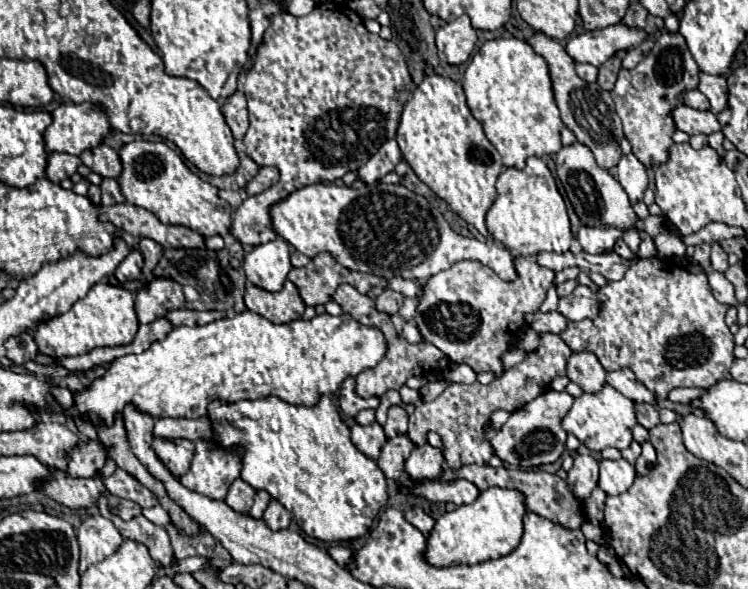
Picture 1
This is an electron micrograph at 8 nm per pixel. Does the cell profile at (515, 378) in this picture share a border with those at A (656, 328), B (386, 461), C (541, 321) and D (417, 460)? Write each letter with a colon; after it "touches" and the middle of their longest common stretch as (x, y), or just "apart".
A: touches (566, 343)
B: touches (410, 440)
C: touches (551, 333)
D: touches (444, 458)

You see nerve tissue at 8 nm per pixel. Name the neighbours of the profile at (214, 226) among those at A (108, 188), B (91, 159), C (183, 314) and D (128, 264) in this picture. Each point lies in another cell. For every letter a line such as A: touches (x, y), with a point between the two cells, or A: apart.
A: touches (120, 191)
B: touches (120, 164)
C: apart
D: apart

